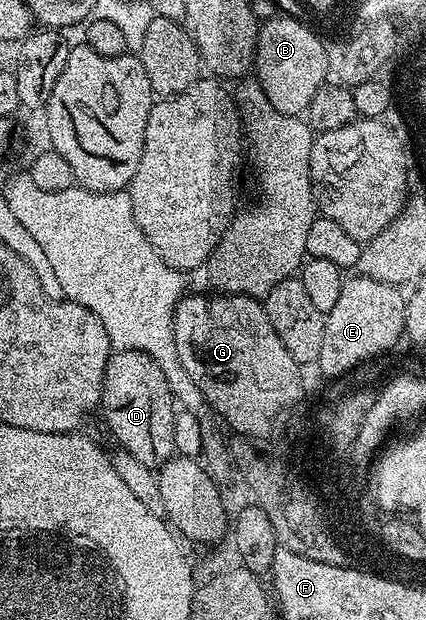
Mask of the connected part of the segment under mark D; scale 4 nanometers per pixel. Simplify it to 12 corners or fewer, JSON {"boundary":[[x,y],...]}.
{"boundary":[[146,352],[110,355],[99,412],[152,470],[175,455],[175,393]]}

